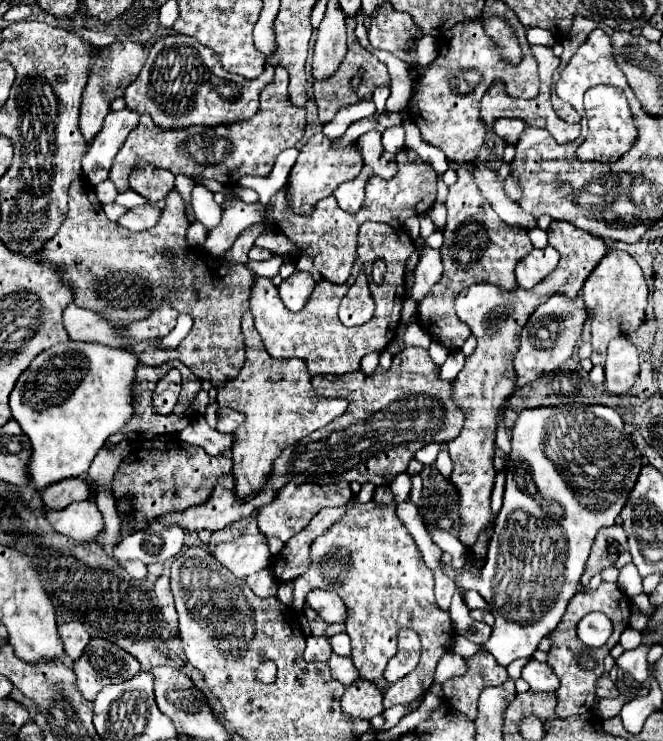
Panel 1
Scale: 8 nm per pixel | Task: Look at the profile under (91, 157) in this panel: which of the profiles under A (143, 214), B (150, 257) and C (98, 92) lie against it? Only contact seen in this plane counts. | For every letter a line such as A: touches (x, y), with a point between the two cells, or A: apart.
A: apart
B: touches (88, 182)
C: touches (101, 129)

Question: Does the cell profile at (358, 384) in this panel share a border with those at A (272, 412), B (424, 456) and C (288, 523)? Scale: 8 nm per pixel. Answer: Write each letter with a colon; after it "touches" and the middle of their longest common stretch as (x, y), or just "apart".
A: touches (287, 447)
B: touches (426, 444)
C: touches (298, 484)

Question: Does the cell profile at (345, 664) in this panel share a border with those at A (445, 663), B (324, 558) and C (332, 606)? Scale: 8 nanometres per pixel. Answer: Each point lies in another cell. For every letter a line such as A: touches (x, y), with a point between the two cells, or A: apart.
A: apart
B: touches (354, 666)
C: apart

